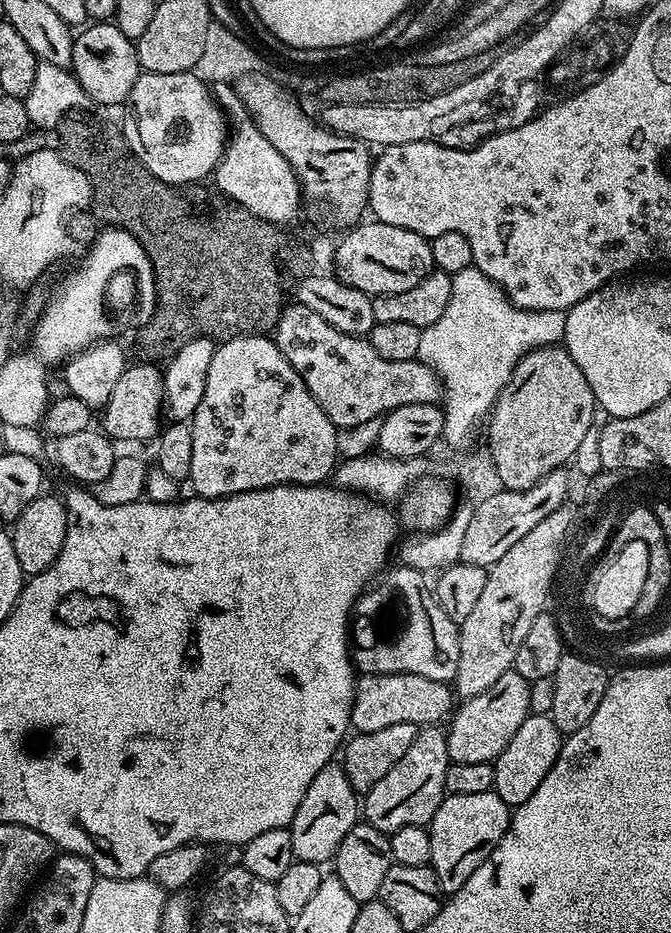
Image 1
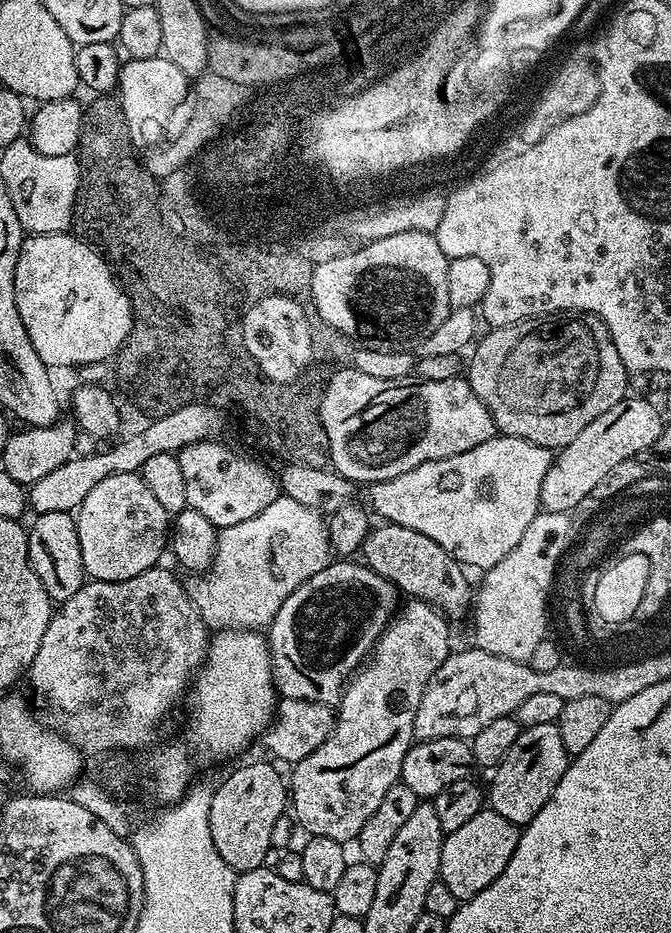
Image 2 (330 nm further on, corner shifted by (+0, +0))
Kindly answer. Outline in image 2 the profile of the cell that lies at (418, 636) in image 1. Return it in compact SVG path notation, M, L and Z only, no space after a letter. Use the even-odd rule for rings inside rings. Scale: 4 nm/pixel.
M340 558L318 570L314 578L302 582L302 586L282 602L278 614L274 614L268 625L266 639L272 655L272 680L283 699L298 698L306 702L339 705L348 681L372 655L380 635L392 623L402 600L401 593L382 574L363 562L356 562L352 558Z

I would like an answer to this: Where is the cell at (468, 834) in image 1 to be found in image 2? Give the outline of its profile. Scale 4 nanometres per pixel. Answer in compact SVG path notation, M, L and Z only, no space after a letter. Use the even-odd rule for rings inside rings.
M488 806L483 812L474 814L470 822L445 835L439 879L450 886L450 894L454 894L457 902L474 898L479 892L486 890L486 886L490 886L490 882L494 882L494 878L498 878L502 870L506 870L506 862L510 862L518 846L520 833L521 829L510 822L510 818L502 818L502 814Z

